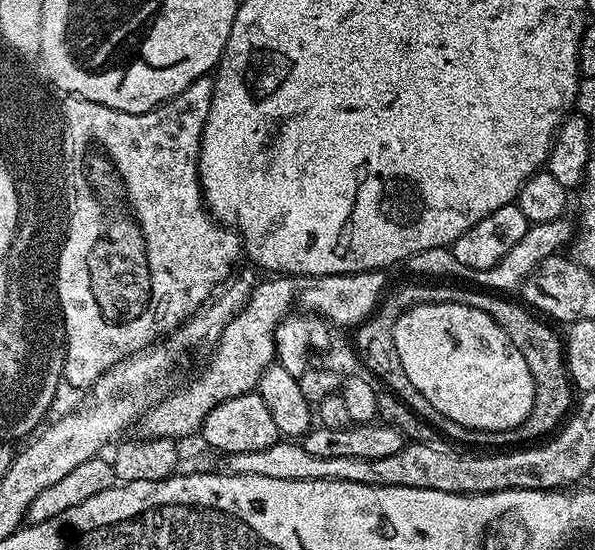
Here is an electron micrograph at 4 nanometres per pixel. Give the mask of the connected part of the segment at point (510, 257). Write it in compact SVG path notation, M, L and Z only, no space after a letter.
M567 217L556 219L547 223L532 224L522 240L515 245L510 252L505 253L499 262L491 269L479 270L468 269L467 265L459 265L455 261L455 253L449 247L436 247L435 249L423 249L423 253L415 253L407 261L407 267L414 271L417 277L449 277L454 275L454 280L462 281L479 289L509 293L509 290L516 290L524 279L540 264L551 255L558 254L568 242L572 242L575 235L575 225Z

